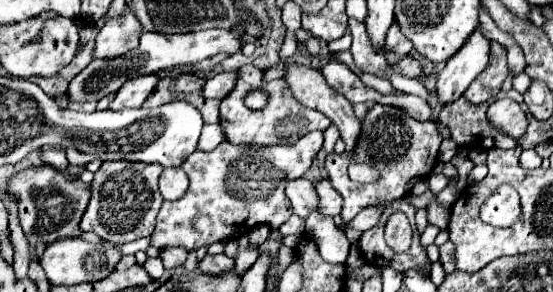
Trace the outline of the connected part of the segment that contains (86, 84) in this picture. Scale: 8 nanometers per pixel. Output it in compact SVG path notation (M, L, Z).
M207 30L207 32L189 32L189 34L155 34L143 32L141 42L135 50L119 58L95 58L91 60L77 78L71 80L67 88L67 98L71 102L99 102L107 94L117 94L117 90L135 76L155 74L159 70L167 70L173 66L185 64L199 64L201 58L211 58L215 54L235 54L241 48L241 34L237 30Z

